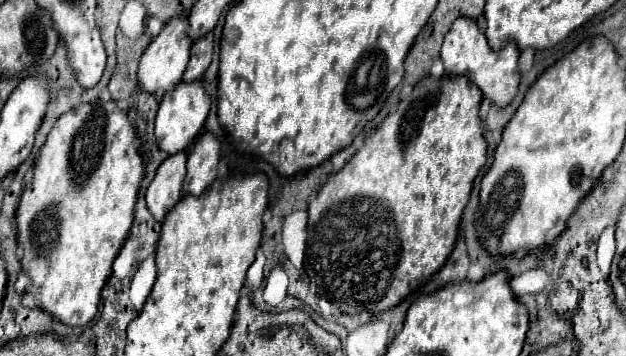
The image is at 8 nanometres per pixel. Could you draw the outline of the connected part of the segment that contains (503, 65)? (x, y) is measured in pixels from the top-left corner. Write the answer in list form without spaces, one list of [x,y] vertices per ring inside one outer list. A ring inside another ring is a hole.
[[[458,18],[452,24],[452,30],[446,34],[442,44],[442,62],[450,76],[466,76],[478,88],[482,90],[482,96],[490,100],[494,106],[504,108],[512,102],[512,98],[518,94],[520,84],[520,72],[518,72],[518,56],[520,50],[514,42],[508,42],[504,50],[494,52],[488,42],[484,30],[478,26],[478,22],[472,22],[472,18]]]

